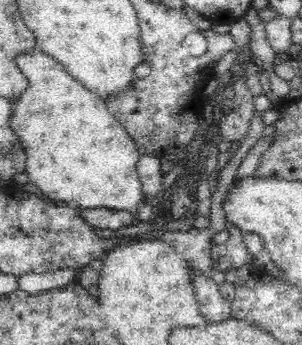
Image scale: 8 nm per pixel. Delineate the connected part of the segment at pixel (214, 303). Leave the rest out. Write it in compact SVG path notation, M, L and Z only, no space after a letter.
M189 265L189 271L191 271L191 279L193 280L193 293L195 294L196 301L204 318L210 323L223 323L231 317L231 303L222 298L219 293L219 286L213 281L208 279L204 274L192 270Z

